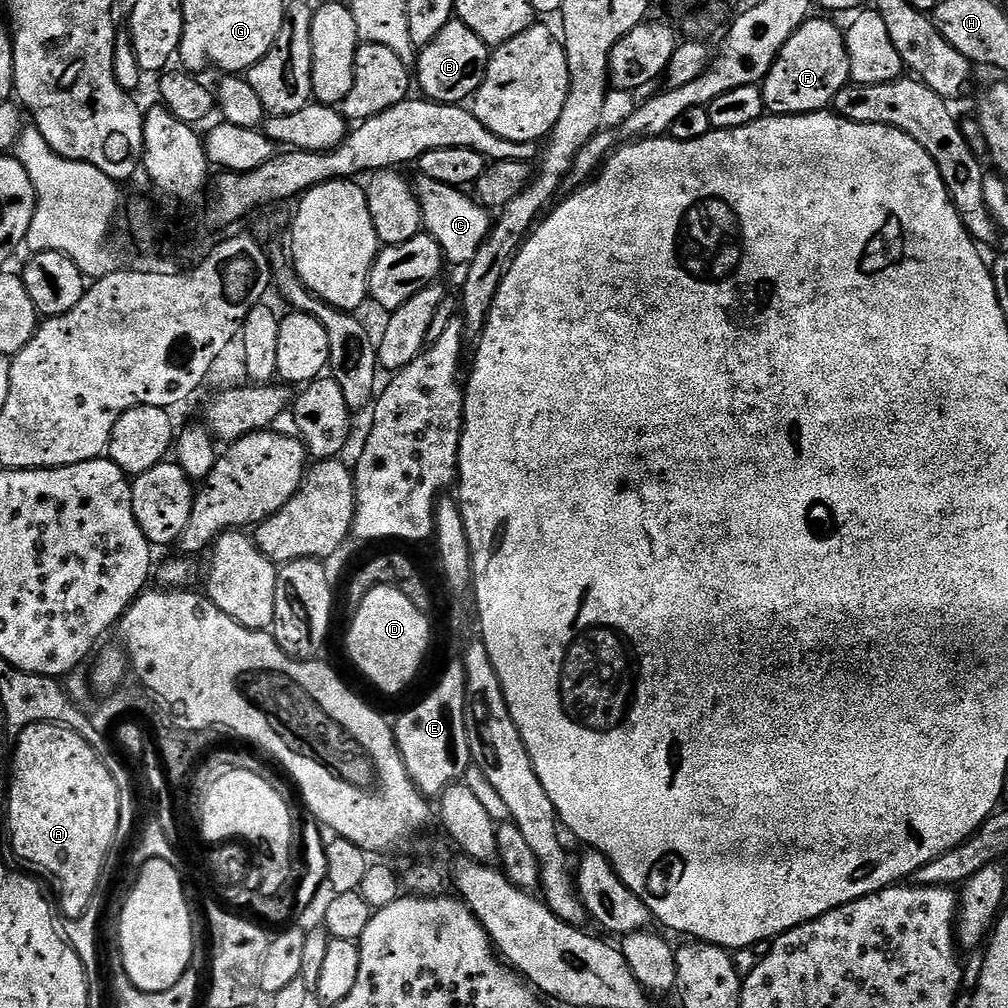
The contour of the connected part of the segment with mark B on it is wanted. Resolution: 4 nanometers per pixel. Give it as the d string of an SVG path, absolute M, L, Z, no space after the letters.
M453 18L442 27L441 33L436 38L419 49L414 63L415 83L416 80L420 83L420 88L424 91L421 93L429 100L436 100L439 104L460 104L467 101L464 100L467 96L468 99L475 97L477 90L480 89L480 84L484 81L484 75L488 69L489 55L489 45L484 44L482 38L478 38L478 34L474 34L474 30L470 30L470 26Z

